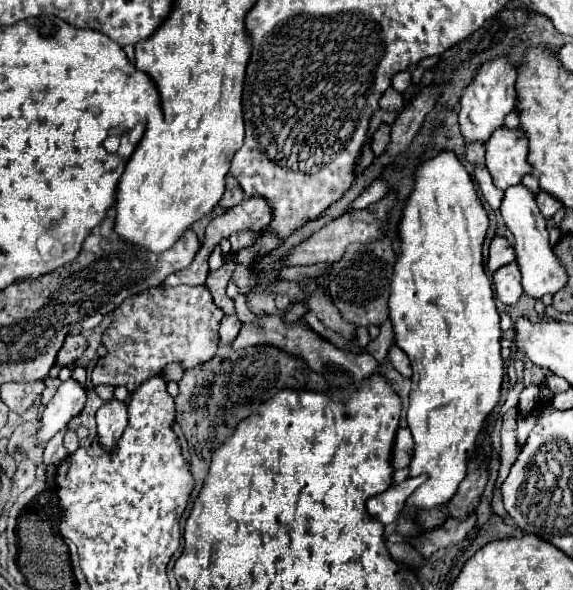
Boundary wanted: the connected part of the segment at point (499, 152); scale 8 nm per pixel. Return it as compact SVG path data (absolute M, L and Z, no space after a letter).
M501 127L485 143L485 165L497 189L505 191L507 187L521 183L523 175L529 173L531 167L527 163L527 143L529 139L525 139L525 133L519 127Z

